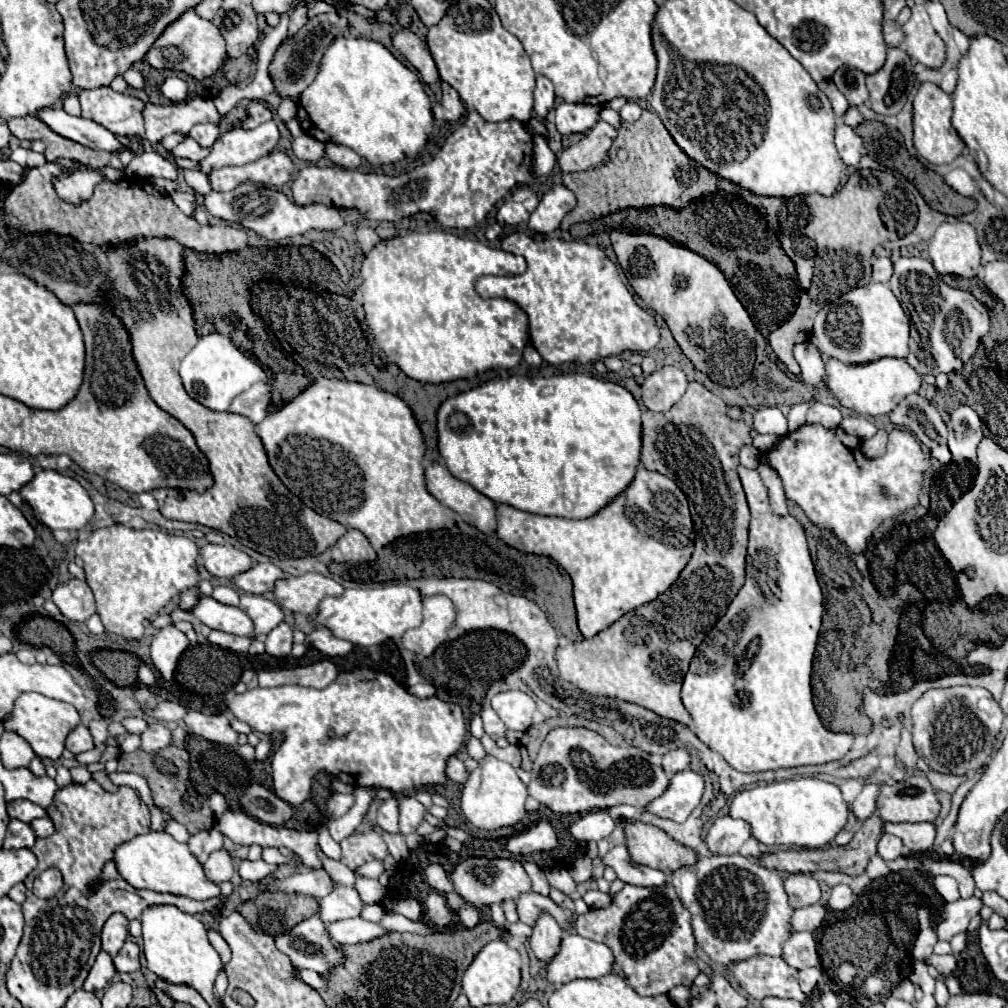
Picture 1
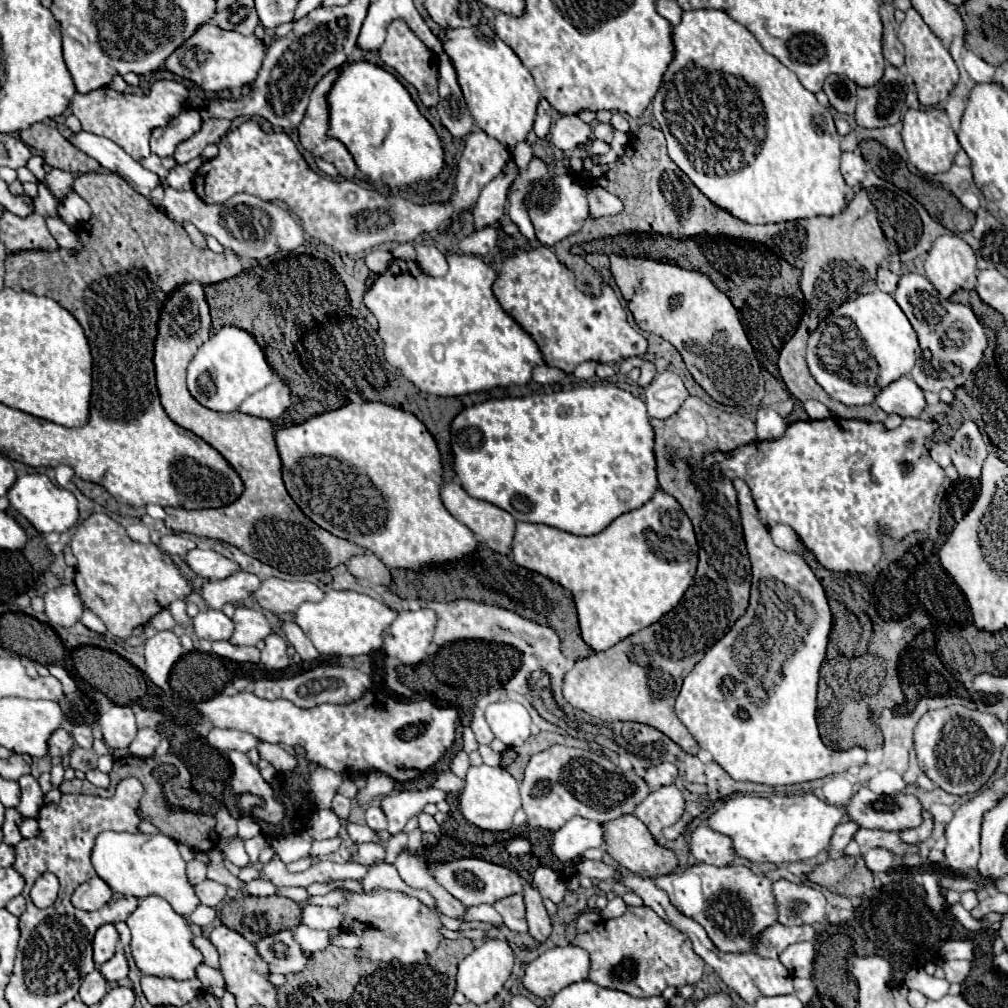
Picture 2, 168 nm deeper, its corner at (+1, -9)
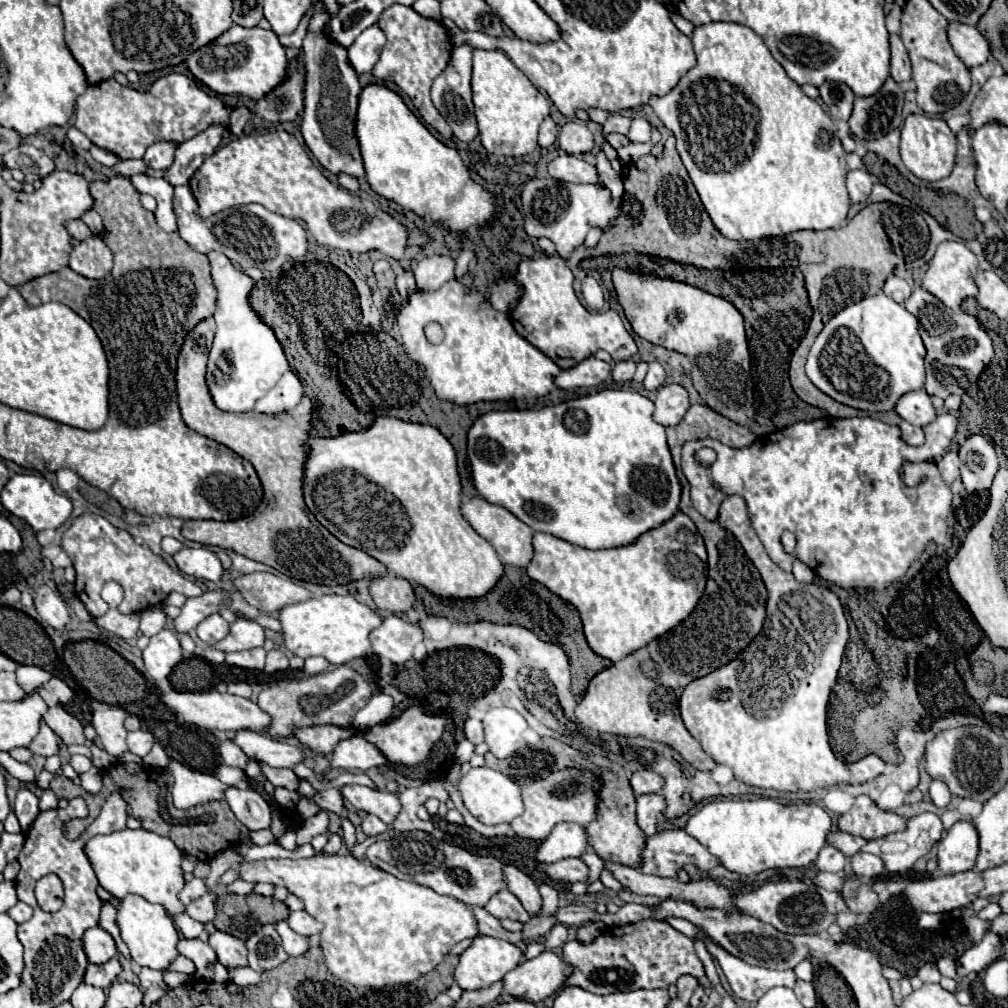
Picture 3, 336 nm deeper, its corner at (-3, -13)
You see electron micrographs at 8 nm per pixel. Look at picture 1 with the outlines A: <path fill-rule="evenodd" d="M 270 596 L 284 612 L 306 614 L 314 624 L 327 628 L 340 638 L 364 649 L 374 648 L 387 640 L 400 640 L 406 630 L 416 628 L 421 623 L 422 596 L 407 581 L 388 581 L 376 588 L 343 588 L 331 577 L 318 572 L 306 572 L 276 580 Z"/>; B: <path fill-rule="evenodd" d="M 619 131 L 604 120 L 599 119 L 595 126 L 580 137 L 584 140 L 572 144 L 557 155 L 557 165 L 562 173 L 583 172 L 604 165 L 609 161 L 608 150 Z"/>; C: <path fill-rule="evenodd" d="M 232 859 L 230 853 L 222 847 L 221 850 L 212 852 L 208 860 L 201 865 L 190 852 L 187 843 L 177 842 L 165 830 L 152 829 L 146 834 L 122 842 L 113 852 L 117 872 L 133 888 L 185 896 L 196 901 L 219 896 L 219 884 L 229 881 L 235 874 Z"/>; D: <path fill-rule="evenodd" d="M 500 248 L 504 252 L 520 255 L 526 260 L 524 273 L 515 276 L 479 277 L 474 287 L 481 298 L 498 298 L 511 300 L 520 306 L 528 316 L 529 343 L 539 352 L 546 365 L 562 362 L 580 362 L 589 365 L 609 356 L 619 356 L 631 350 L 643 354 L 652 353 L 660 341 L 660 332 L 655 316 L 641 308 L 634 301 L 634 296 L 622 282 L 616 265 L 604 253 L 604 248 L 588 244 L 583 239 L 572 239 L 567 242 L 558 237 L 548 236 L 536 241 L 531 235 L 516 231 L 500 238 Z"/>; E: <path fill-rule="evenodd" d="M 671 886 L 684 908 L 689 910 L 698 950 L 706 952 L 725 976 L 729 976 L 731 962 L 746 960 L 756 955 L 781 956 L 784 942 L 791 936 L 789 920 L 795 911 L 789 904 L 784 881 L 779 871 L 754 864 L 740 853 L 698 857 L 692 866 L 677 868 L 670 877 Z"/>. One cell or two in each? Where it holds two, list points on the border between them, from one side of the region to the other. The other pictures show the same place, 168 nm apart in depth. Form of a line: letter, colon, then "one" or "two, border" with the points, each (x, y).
A: two, border (345, 588), (339, 595), (326, 595), (319, 602), (311, 619)
B: one
C: two, border (203, 865), (203, 873), (213, 883), (218, 885)
D: one
E: one

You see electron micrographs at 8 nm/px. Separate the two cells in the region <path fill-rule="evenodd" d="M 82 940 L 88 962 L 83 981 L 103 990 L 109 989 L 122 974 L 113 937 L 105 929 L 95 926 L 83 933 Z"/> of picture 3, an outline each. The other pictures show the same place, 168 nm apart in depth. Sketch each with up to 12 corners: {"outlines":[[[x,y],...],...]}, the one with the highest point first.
{"outlines":[[[99,926],[82,940],[88,963],[118,956],[113,937]],[[116,956],[105,963],[88,963],[83,981],[105,990],[120,979]]]}

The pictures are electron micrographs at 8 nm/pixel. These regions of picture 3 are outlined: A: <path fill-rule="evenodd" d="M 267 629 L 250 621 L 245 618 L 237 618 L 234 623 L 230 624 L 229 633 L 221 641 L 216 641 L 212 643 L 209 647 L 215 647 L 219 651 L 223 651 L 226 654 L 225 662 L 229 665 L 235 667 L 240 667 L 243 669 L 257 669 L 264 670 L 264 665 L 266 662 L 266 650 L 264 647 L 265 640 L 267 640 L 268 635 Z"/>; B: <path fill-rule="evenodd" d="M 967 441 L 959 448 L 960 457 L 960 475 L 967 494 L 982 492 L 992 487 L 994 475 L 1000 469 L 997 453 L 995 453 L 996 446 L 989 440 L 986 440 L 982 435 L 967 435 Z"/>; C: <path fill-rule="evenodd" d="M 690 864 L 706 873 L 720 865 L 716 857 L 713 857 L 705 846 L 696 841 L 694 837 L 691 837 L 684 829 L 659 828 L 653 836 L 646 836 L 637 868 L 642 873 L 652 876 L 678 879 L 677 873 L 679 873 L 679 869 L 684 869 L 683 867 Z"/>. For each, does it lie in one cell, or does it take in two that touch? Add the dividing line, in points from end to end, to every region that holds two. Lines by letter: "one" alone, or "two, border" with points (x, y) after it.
A: two, border (262, 648), (236, 650), (226, 654)
B: one
C: one

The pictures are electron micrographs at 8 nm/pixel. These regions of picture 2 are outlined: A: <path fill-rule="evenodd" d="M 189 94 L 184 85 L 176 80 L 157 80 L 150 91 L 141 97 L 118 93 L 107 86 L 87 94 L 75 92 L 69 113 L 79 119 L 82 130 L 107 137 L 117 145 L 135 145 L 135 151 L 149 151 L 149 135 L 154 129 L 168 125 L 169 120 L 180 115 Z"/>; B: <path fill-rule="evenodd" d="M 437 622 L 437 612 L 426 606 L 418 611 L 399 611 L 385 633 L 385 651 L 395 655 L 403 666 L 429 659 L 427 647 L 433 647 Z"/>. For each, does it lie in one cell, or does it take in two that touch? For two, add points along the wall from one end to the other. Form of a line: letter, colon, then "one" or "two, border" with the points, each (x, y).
A: one
B: one

